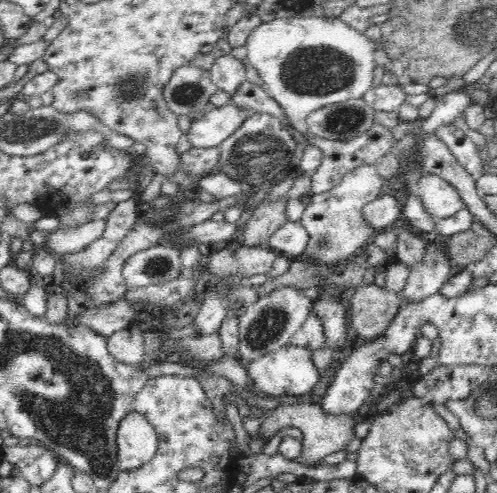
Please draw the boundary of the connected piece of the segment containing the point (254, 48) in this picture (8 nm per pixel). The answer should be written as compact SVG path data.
M292 17L263 22L250 34L245 46L249 62L254 65L260 78L264 79L268 96L282 107L289 126L305 136L309 133L305 118L310 112L351 98L362 98L372 88L373 70L377 66L374 64L374 45L365 33L354 30L339 17Z

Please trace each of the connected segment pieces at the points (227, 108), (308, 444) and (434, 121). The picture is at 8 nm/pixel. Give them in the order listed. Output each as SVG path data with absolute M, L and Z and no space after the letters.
M232 103L215 107L194 119L184 138L194 147L216 148L245 121L240 113L242 109Z
M303 402L303 403L279 403L278 406L271 410L266 416L261 418L261 427L259 435L265 442L268 442L280 428L296 427L303 432L303 440L301 451L291 458L292 462L304 464L306 466L314 465L318 461L323 461L324 458L333 452L339 450L348 450L350 442L356 436L356 425L361 421L360 412L350 414L332 414L324 409L322 403Z
M464 91L433 96L435 97L436 106L426 122L422 124L422 129L426 133L433 133L434 129L440 125L452 125L454 120L466 110L466 106L471 103L469 94Z

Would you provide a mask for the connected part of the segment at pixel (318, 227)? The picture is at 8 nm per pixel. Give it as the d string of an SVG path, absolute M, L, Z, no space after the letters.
M361 164L348 171L330 190L320 194L313 193L312 202L303 210L299 220L310 236L308 247L301 258L334 266L354 258L354 254L360 248L372 241L374 229L364 223L361 210L364 204L379 196L381 181L380 172L375 164Z

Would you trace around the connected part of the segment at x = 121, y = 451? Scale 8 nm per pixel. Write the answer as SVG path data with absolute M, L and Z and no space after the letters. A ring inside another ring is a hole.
M134 409L129 410L116 431L117 465L127 471L150 462L158 443L157 432L149 420Z

